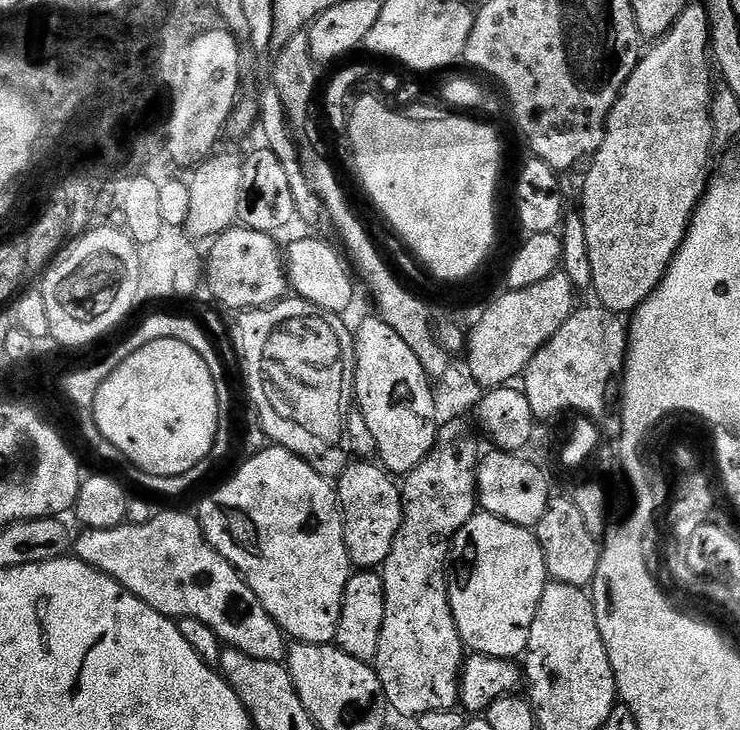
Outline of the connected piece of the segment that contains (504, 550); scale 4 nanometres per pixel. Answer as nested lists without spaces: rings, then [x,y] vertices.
[[[480,510],[466,522],[458,537],[468,549],[464,552],[464,561],[454,576],[460,579],[460,589],[452,593],[452,605],[457,624],[465,645],[473,653],[481,656],[496,656],[499,660],[520,658],[527,653],[532,637],[532,623],[540,610],[542,594],[550,583],[548,574],[548,555],[544,552],[539,535],[532,528],[523,528],[509,520],[498,518],[494,514]]]

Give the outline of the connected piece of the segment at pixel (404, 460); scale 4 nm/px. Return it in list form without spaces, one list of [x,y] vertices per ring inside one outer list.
[[[379,315],[368,316],[360,325],[355,325],[354,339],[356,341],[356,386],[354,400],[358,411],[364,415],[378,449],[378,460],[389,473],[407,474],[413,472],[432,452],[436,444],[438,423],[435,408],[437,393],[432,392],[430,374],[424,364],[414,354],[414,350],[395,332]]]

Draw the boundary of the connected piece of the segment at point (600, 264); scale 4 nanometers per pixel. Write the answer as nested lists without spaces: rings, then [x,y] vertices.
[[[696,2],[689,3],[688,7],[685,8],[683,14],[679,16],[674,23],[672,23],[672,29],[666,33],[663,33],[659,37],[660,40],[652,49],[645,51],[640,58],[640,65],[634,70],[634,74],[628,79],[628,85],[624,87],[624,92],[620,96],[620,101],[617,102],[614,110],[612,111],[611,117],[608,119],[608,133],[606,138],[602,142],[602,146],[596,152],[594,159],[591,161],[592,169],[588,172],[588,177],[584,180],[584,209],[582,209],[582,215],[584,217],[584,225],[586,226],[586,246],[588,247],[588,253],[590,254],[590,266],[592,267],[593,273],[600,274],[604,272],[604,300],[602,300],[603,307],[607,308],[608,311],[617,314],[631,314],[639,308],[641,302],[646,298],[650,298],[650,294],[655,290],[657,286],[662,282],[662,278],[668,272],[668,267],[672,264],[673,258],[676,256],[676,251],[682,246],[684,236],[688,232],[688,225],[692,223],[692,216],[696,213],[696,208],[700,205],[700,200],[703,199],[705,193],[708,190],[710,183],[710,177],[713,175],[714,167],[712,168],[712,143],[718,140],[718,135],[715,132],[715,128],[712,125],[711,110],[712,110],[712,99],[714,95],[714,88],[712,88],[712,72],[714,76],[714,68],[708,65],[708,58],[710,62],[710,41],[712,38],[712,30],[710,27],[710,21],[708,19],[708,9],[703,3],[696,4]]]

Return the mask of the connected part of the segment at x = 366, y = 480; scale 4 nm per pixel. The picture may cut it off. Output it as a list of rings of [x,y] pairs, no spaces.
[[[376,462],[349,463],[338,477],[338,499],[344,513],[346,546],[357,569],[379,569],[394,550],[404,521],[404,498],[401,485],[391,479],[395,480]]]

